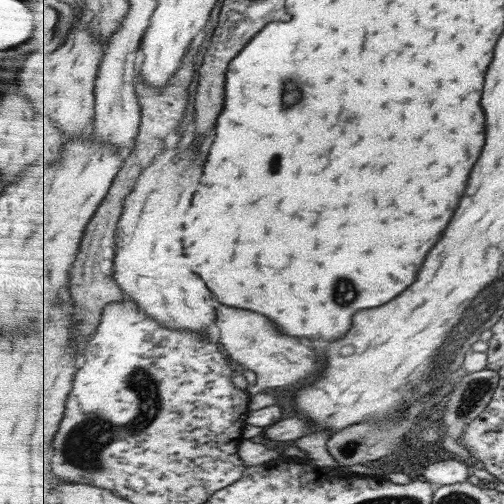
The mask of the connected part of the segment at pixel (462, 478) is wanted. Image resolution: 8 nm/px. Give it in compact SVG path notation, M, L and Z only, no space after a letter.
M459 458L441 459L433 466L425 466L423 476L435 487L462 483L472 479L472 471L465 462Z

